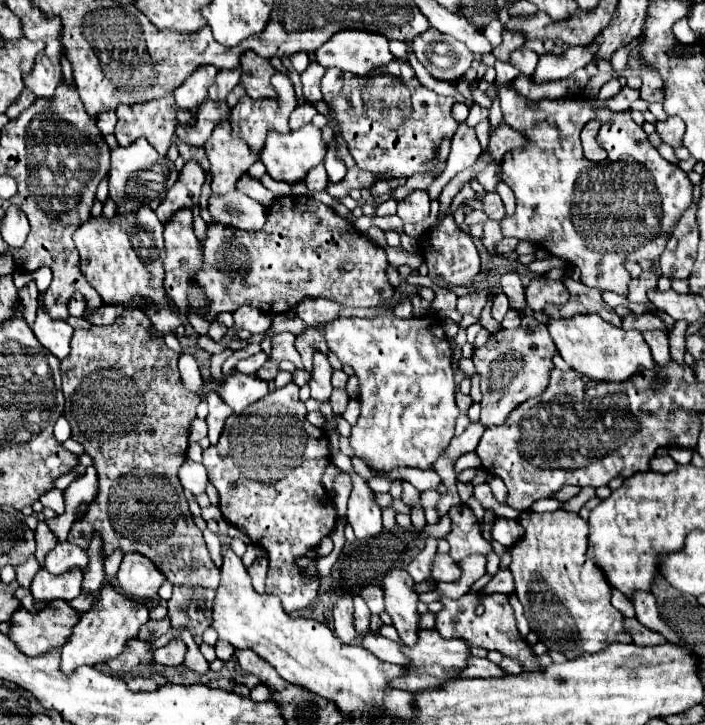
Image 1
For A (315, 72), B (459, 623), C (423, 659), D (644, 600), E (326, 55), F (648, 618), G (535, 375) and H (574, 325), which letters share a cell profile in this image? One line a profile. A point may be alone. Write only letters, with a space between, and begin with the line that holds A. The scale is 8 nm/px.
A
B
C
D F
E
G
H

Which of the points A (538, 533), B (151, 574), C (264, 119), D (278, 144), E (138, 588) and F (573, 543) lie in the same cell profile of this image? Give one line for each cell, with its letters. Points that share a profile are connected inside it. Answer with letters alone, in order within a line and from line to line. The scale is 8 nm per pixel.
A F
B E
C
D

